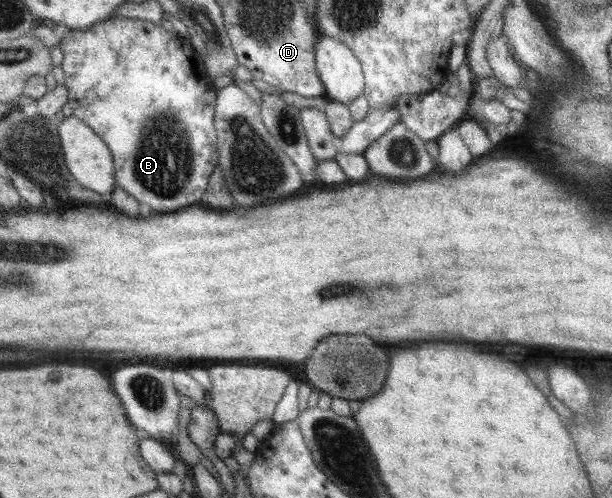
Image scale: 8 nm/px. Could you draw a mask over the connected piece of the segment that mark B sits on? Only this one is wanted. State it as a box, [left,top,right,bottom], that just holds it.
[59,18,218,213]

